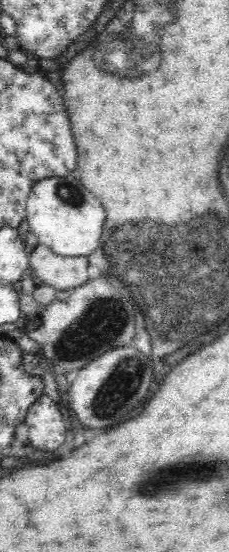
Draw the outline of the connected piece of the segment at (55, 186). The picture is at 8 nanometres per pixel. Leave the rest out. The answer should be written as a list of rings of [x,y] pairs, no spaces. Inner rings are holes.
[[[70,176],[43,179],[35,183],[26,203],[26,218],[29,230],[38,237],[38,243],[63,257],[86,257],[98,246],[106,213],[104,207],[81,181],[71,180]]]

